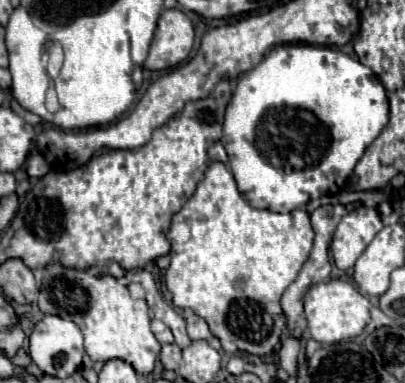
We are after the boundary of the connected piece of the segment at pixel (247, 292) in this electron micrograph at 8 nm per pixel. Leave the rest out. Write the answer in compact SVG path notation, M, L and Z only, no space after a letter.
M210 160L194 196L180 208L180 212L174 214L166 238L172 244L172 262L166 270L166 286L172 294L174 306L190 308L202 316L226 352L232 354L240 350L256 356L270 354L286 328L280 296L288 284L296 280L312 250L314 230L308 212L298 208L288 214L278 214L252 208L238 194L228 166L218 160Z

